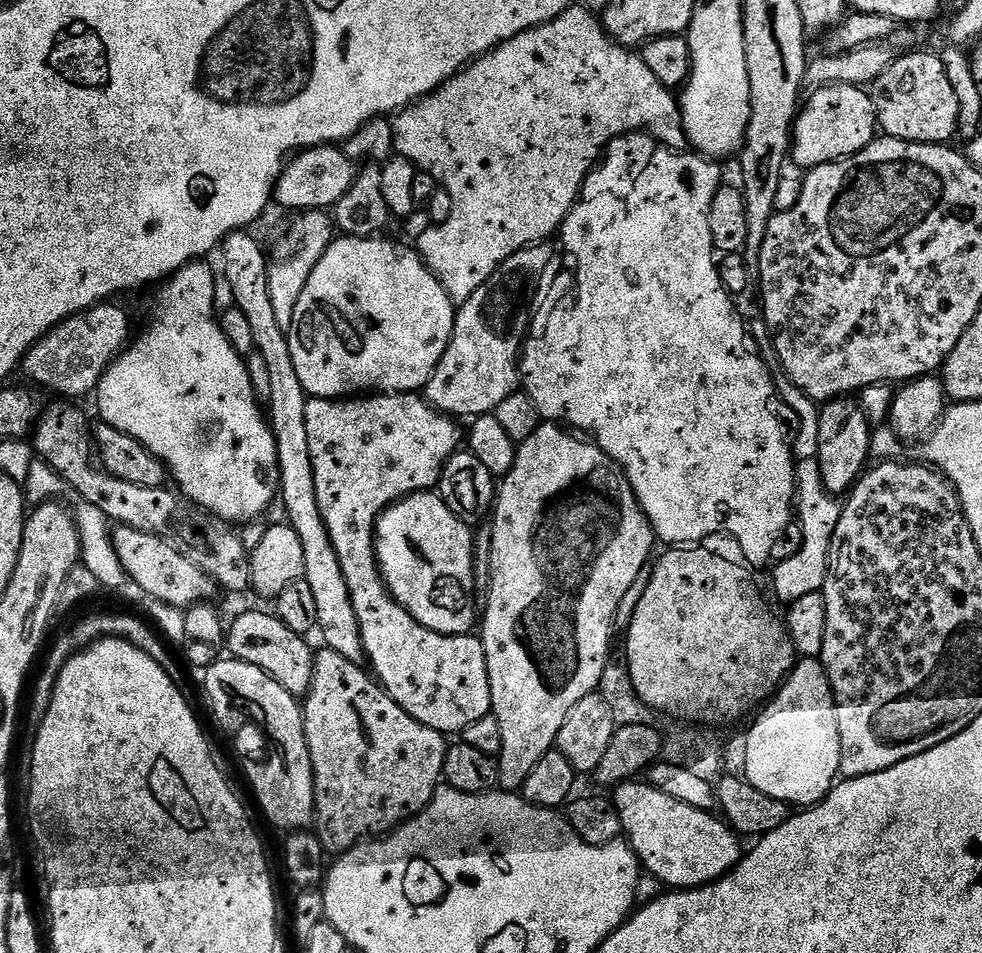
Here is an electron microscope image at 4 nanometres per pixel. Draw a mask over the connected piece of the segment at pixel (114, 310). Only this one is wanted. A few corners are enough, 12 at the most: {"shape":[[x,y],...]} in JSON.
{"shape":[[116,302],[75,312],[24,355],[60,398],[95,393],[133,339]]}

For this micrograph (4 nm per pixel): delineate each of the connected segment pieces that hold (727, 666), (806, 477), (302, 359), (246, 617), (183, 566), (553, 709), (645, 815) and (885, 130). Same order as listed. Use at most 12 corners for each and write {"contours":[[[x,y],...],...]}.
{"contours":[[[651,565],[626,633],[638,698],[692,726],[775,697],[798,655],[748,576]],[[797,461],[800,549],[770,578],[788,606],[823,589],[841,503]],[[333,239],[288,334],[309,397],[427,389],[457,305],[415,247]],[[271,611],[226,628],[231,659],[303,698],[316,657]],[[133,528],[111,535],[145,597],[187,610],[215,601],[211,580],[175,543]],[[544,422],[490,520],[499,787],[599,689],[658,544],[624,471]],[[646,782],[615,789],[623,835],[669,889],[742,855],[723,819]],[[897,55],[870,85],[885,136],[943,144],[958,94],[939,55]]]}

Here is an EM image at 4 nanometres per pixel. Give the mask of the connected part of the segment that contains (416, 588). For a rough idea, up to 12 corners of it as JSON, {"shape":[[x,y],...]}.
{"shape":[[435,491],[376,519],[388,592],[431,632],[478,624],[474,532]]}

